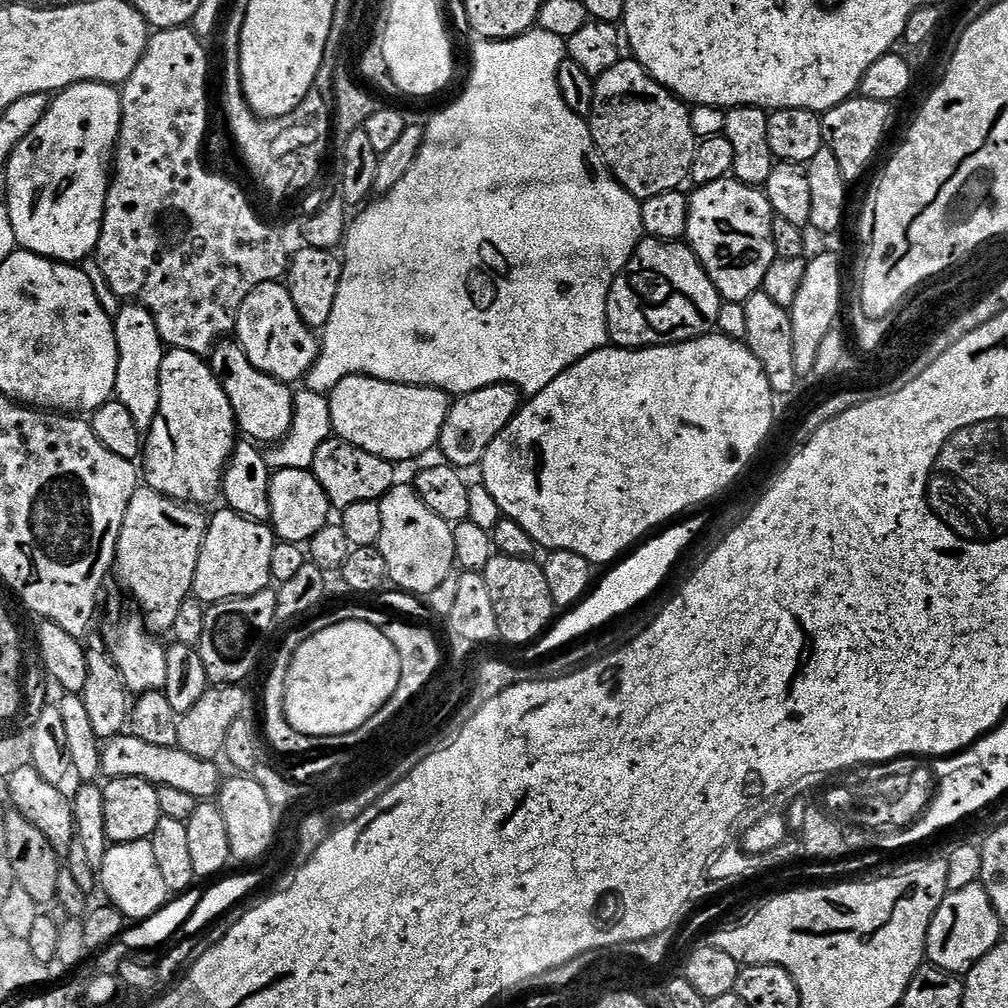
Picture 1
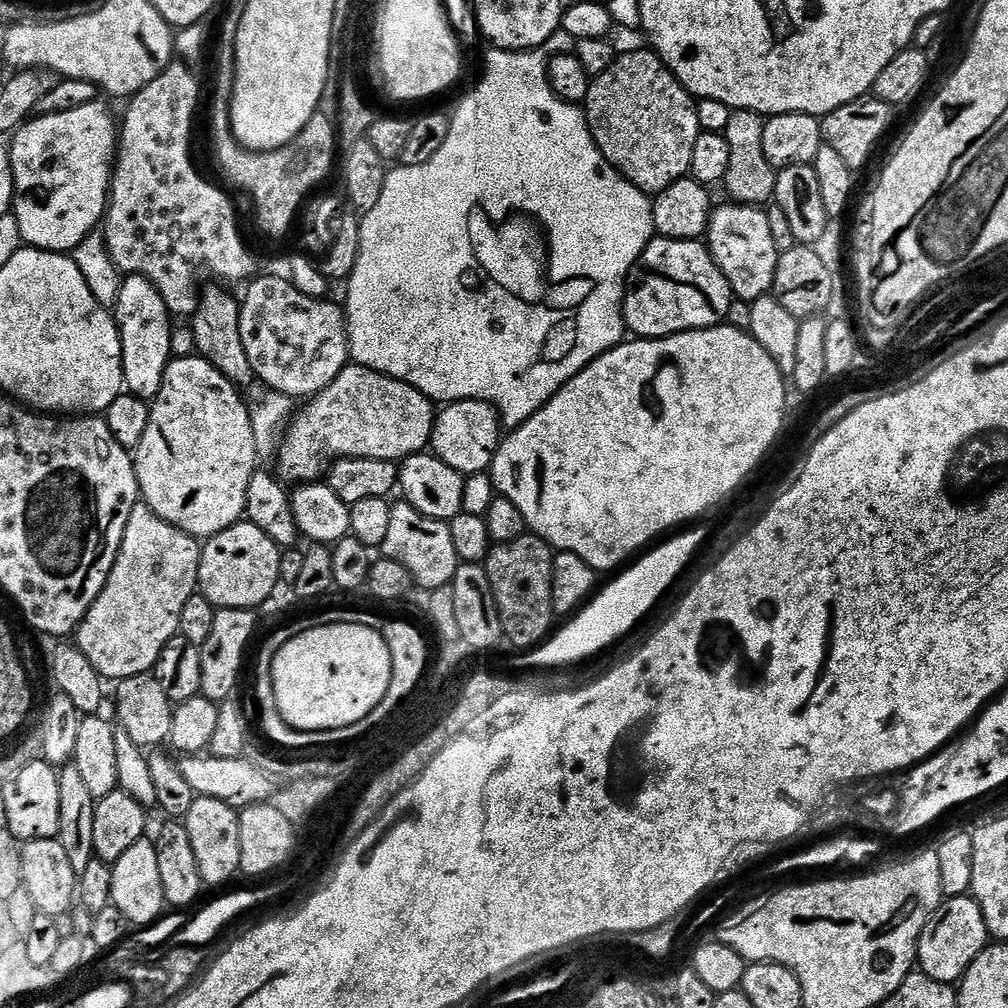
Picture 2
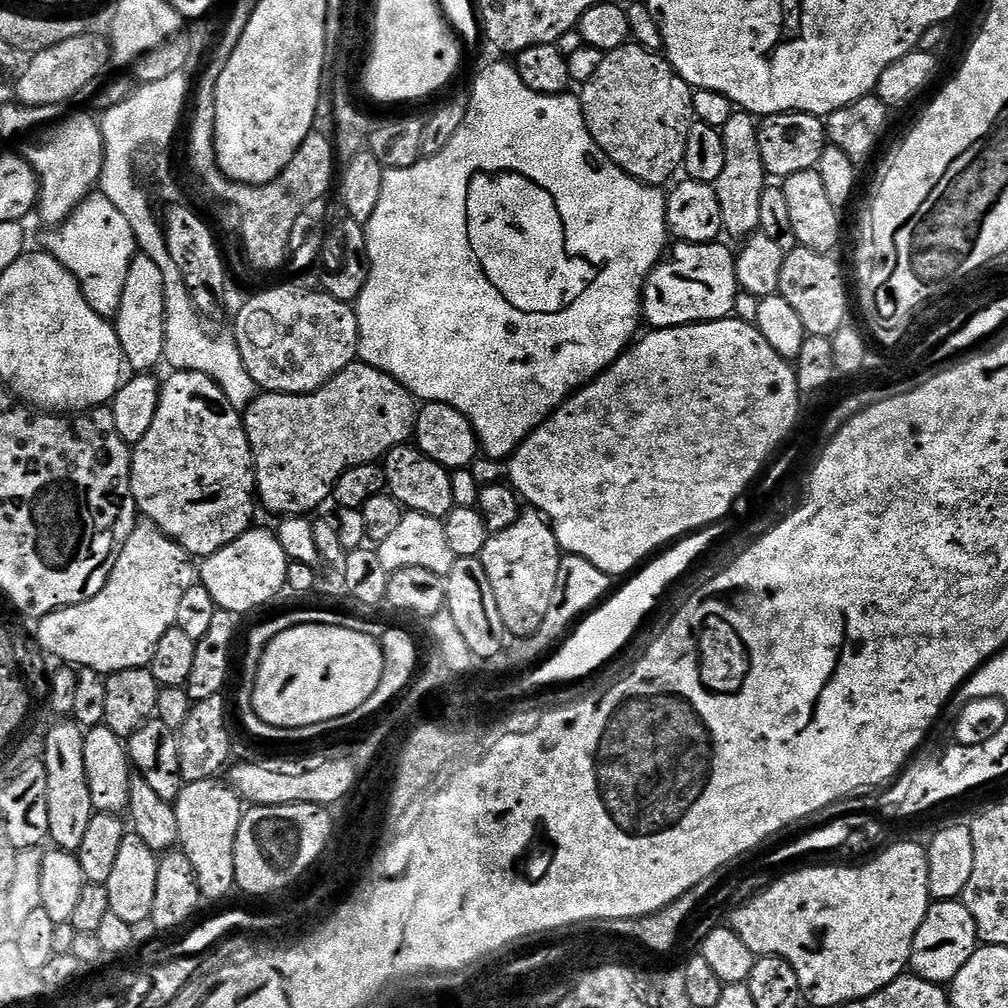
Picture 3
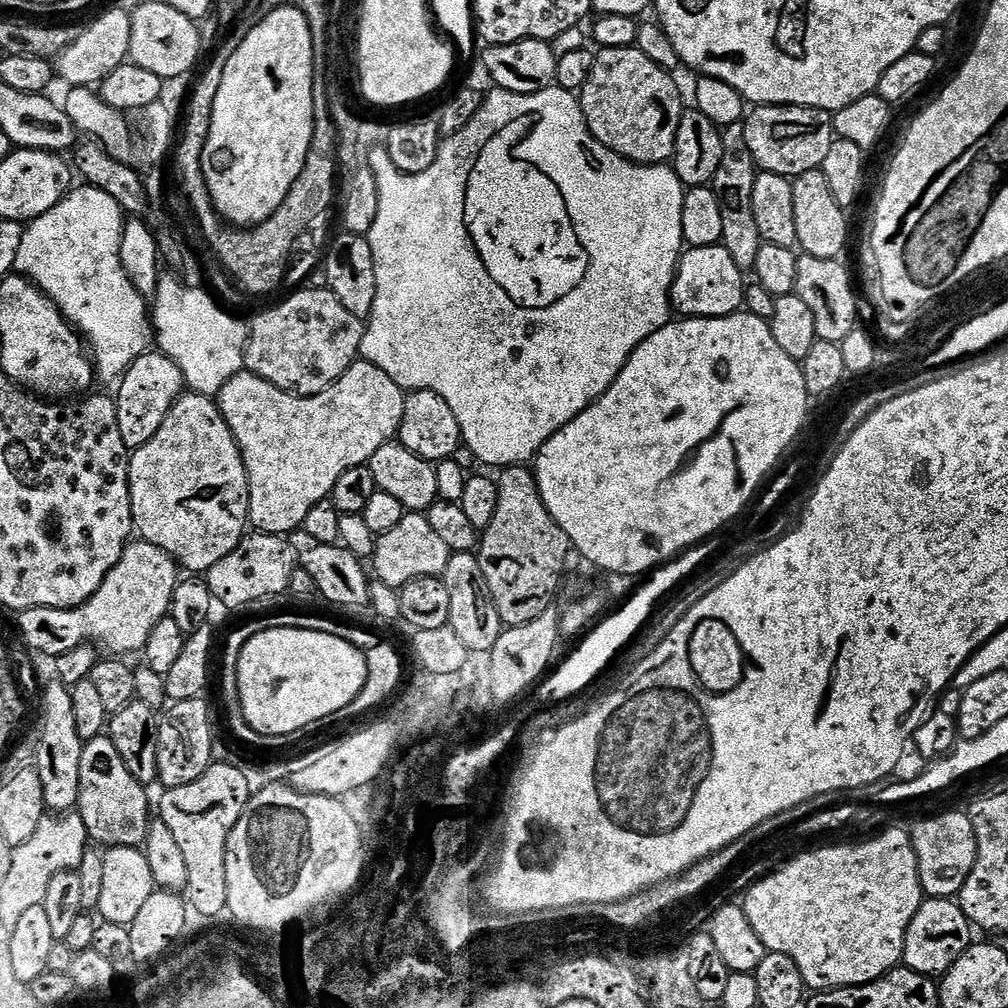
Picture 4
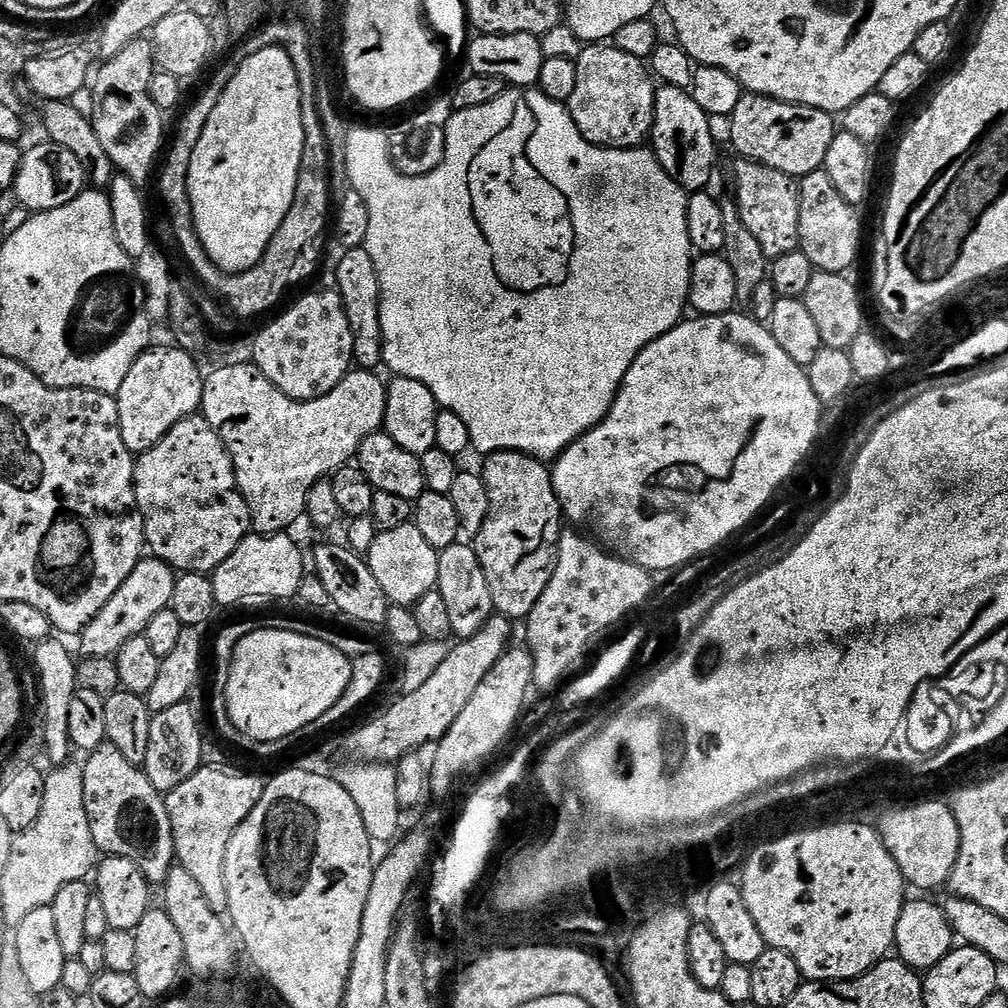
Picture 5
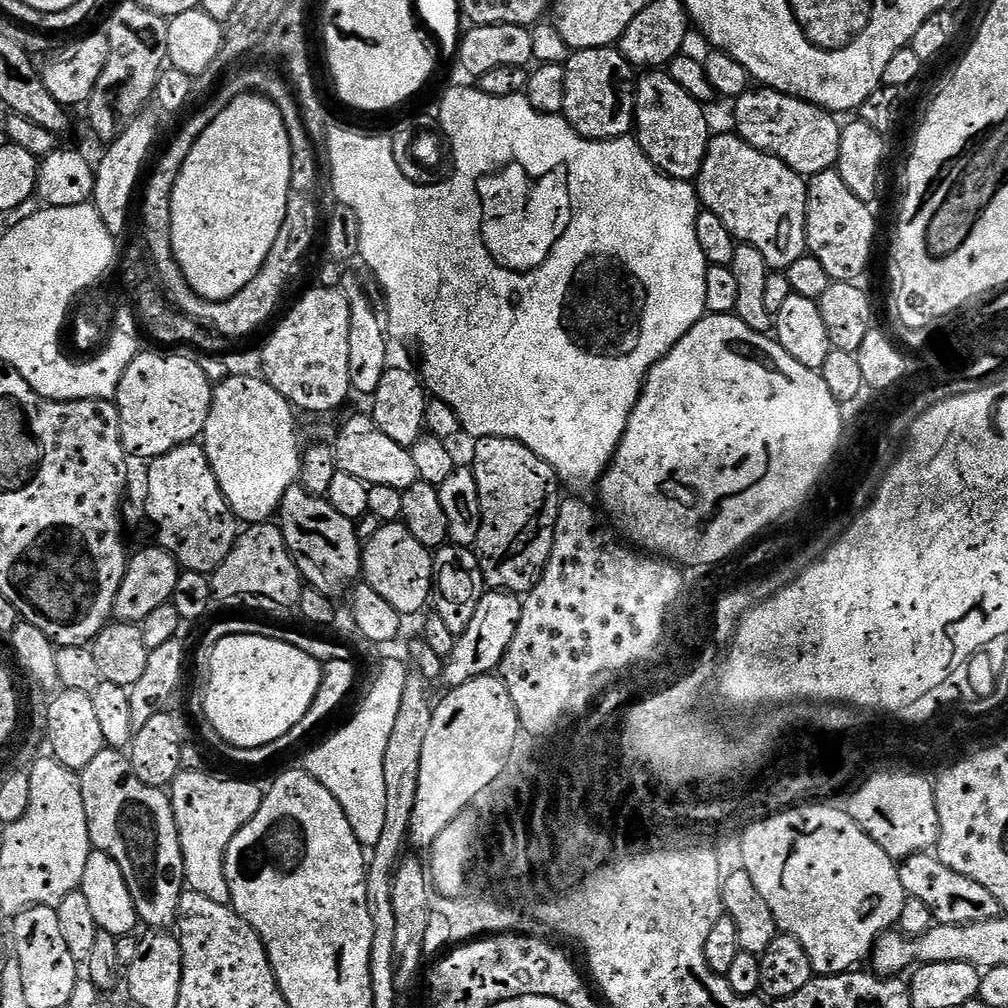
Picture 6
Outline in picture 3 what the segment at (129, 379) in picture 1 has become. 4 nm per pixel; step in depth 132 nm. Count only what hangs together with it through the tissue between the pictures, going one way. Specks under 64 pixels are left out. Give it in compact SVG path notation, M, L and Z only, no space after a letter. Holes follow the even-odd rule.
M142 254L133 256L126 282L122 286L122 302L114 317L120 348L129 369L136 374L148 374L164 358L164 319L166 318L166 290L162 270L154 258Z

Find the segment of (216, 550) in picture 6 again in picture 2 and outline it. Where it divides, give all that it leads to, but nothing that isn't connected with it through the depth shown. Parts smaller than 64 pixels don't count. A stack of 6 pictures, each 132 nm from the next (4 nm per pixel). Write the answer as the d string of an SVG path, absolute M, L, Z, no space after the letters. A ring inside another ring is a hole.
M199 354L169 360L162 390L148 410L146 434L142 434L142 442L138 442L134 450L136 481L143 503L154 510L158 518L201 542L245 519L246 490L250 488L250 478L258 470L249 405L236 392L239 392L237 385L231 384Z

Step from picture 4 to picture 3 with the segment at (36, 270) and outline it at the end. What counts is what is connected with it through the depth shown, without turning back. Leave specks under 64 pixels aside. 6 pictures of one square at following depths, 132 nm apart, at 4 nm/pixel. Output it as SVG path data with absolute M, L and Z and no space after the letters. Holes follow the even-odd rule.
M92 194L49 232L52 233L43 244L46 251L66 266L78 282L86 302L90 302L99 316L115 317L122 302L126 270L130 270L130 262L138 252L130 222L126 222L126 217L105 196Z

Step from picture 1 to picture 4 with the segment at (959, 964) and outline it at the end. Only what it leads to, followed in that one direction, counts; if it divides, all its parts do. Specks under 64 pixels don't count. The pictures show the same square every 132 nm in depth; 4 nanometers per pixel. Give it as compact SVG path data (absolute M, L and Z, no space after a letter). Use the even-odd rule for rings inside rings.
M928 898L920 905L918 914L906 930L903 963L918 974L929 978L943 977L944 973L962 958L962 954L974 942L974 926L952 898Z

